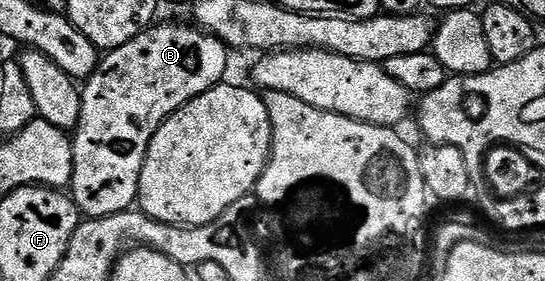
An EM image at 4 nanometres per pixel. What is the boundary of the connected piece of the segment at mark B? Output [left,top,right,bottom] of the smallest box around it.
[69,24,229,217]

